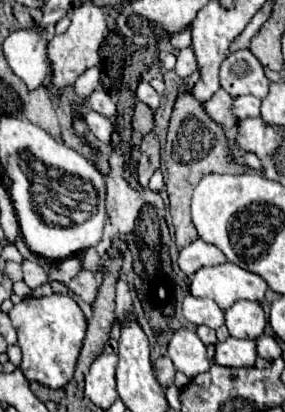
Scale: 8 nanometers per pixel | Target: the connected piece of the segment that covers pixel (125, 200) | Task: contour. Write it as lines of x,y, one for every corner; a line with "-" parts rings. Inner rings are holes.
118,148
112,150
112,156
110,156
110,174
106,176
106,190
108,190
108,196
106,196
106,204
108,204
108,220
106,220
106,226
104,226
104,236
102,236
102,242
96,246
96,250
100,252
100,256
106,254
106,248
110,246
110,240
112,238
128,238
134,230
134,222
138,218
138,212
142,208
142,204
152,204
157,208
159,213
164,213
166,210
164,201
159,193
152,192
149,188
130,188
130,184
122,178
122,162
124,162
124,156

